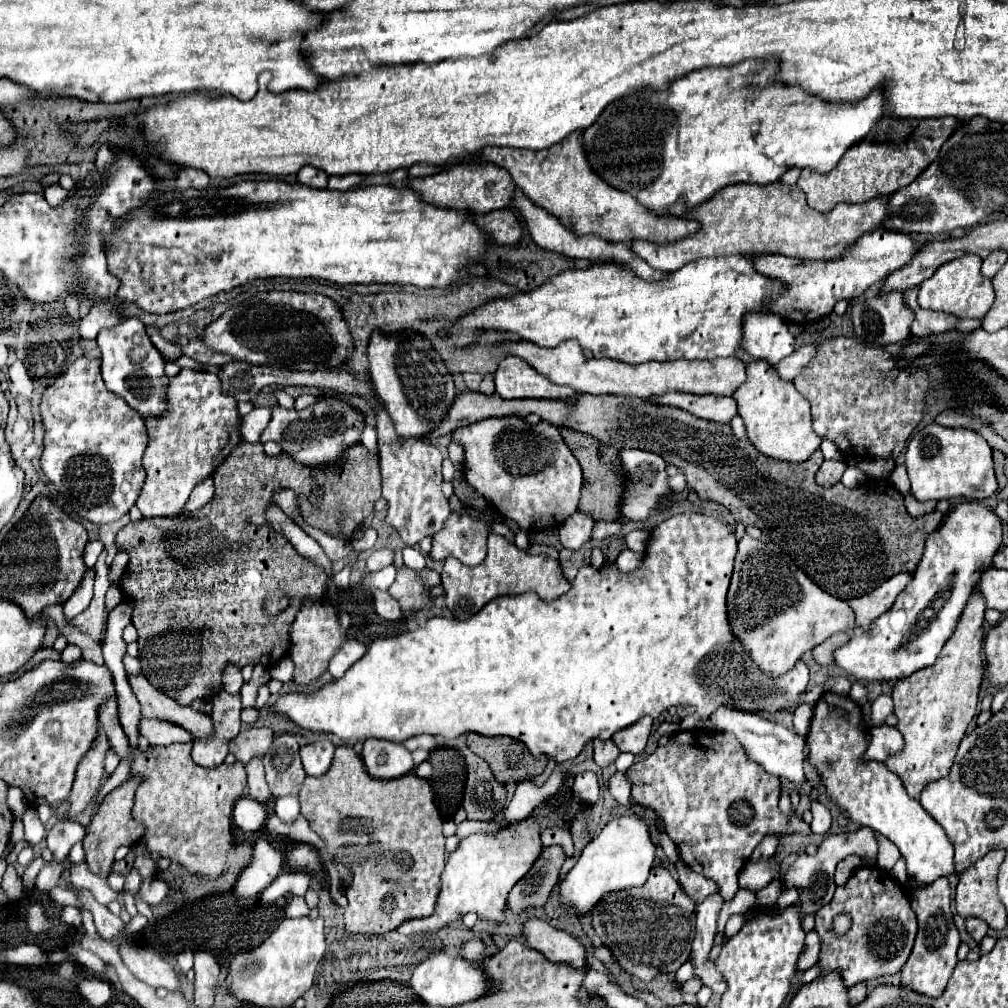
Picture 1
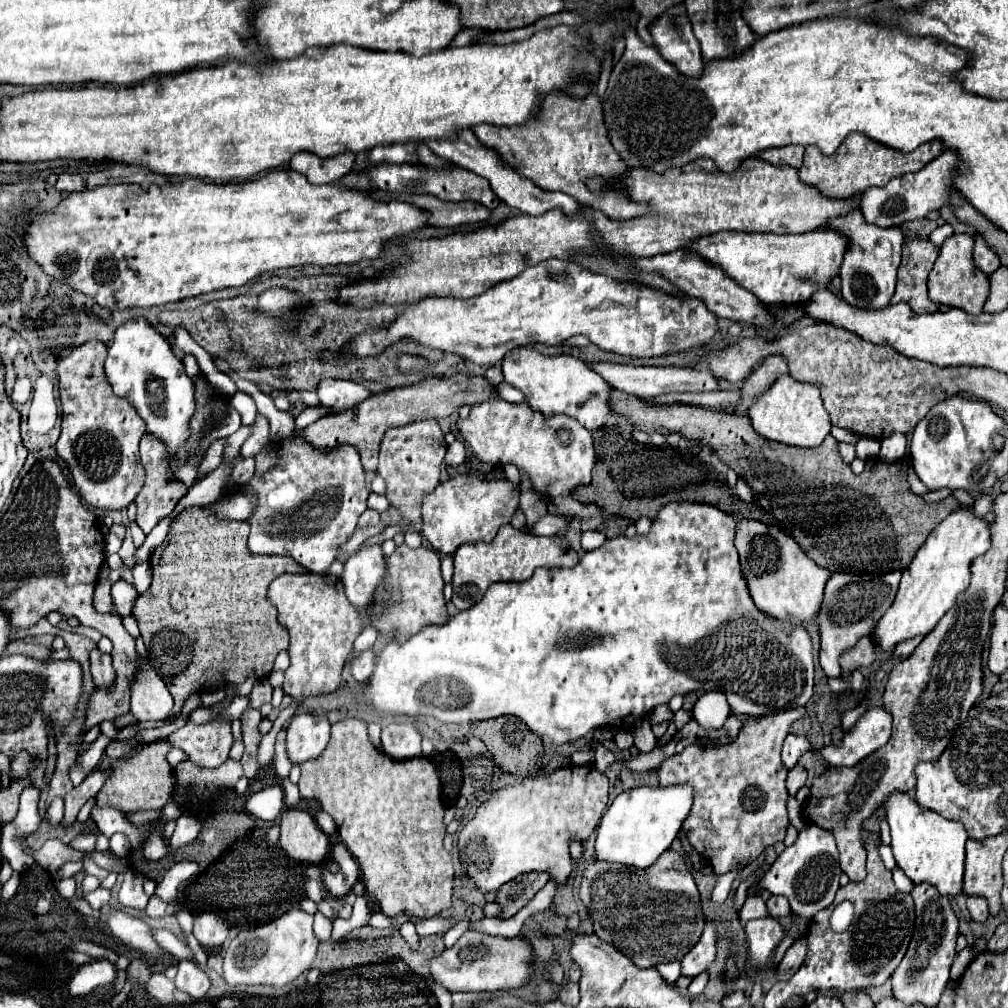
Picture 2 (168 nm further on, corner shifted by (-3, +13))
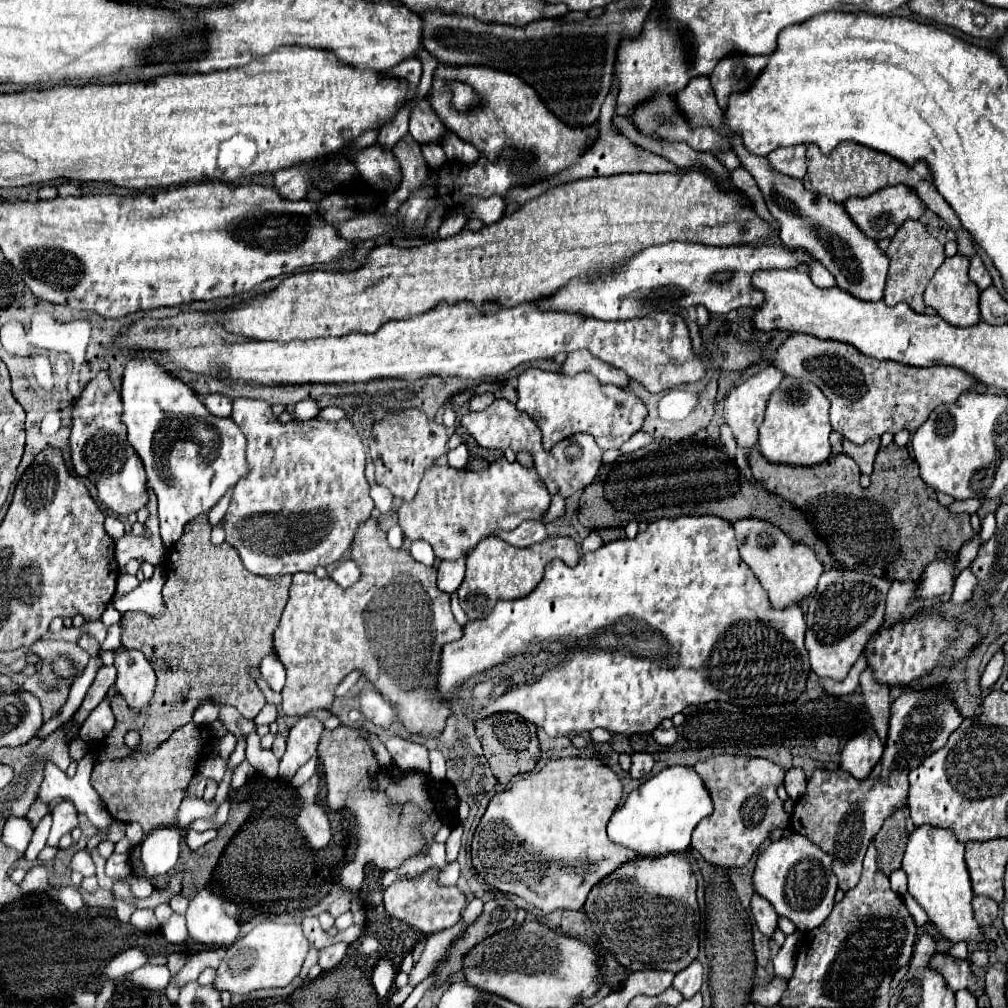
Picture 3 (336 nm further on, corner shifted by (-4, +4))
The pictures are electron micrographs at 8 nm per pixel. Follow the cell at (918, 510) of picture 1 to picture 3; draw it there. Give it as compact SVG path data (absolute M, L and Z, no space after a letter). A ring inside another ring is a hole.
M955 500L951 506L949 506L949 510L951 512L967 512L967 514L973 514L973 512L977 512L977 508L981 506L981 500Z

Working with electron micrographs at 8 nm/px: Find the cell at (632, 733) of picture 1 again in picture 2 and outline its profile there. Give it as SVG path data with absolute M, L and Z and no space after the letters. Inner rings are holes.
M642 721L636 731L634 731L634 745L638 747L638 751L642 753L648 753L656 747L656 737L652 733L652 727L650 727L650 721Z

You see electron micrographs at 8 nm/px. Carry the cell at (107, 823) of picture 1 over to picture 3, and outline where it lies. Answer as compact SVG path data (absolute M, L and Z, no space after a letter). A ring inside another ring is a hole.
M189 722L175 730L169 740L151 754L133 754L125 760L99 760L93 766L91 786L107 806L109 814L119 822L139 822L145 834L159 826L173 826L183 790L195 774L197 762L207 754L207 748L203 746L209 746L209 740L211 736L205 726Z

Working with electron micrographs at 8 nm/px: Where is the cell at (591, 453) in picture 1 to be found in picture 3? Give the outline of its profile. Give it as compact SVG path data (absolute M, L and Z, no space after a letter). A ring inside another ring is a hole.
M709 436L705 440L683 438L679 442L667 442L665 448L651 450L645 456L635 458L633 454L619 456L615 462L605 464L593 486L583 490L579 502L579 522L587 528L625 528L631 520L635 522L655 522L659 518L677 516L701 516L713 514L725 518L727 522L737 522L743 518L757 518L779 526L791 540L807 544L813 548L819 562L825 568L833 566L833 558L823 542L817 540L813 528L805 522L805 516L797 512L791 504L777 500L773 494L765 492L759 484L749 484L747 476L741 476L735 464L727 458L725 446L713 442Z

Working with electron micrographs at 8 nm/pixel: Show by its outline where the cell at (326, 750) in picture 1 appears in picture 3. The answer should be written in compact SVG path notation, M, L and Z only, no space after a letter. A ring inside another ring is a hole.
M303 716L287 736L287 750L279 764L279 776L289 780L299 766L311 760L311 756L319 748L319 740L323 734L323 724L313 716Z

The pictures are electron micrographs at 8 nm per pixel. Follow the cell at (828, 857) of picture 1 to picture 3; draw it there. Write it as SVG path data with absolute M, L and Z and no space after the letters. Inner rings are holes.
M791 834L791 838L781 838L759 854L753 874L753 888L771 902L779 916L789 918L795 926L799 926L799 930L807 932L819 928L833 910L837 876L831 864L833 858L827 852L821 852L817 844L801 834Z

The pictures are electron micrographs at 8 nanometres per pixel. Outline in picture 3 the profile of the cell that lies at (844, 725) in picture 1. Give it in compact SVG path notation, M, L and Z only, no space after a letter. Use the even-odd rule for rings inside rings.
M917 826L909 832L903 866L909 878L909 894L923 906L929 920L941 930L941 934L953 942L981 940L981 928L971 910L971 882L963 860L963 844L953 836L953 830L941 830L935 826Z

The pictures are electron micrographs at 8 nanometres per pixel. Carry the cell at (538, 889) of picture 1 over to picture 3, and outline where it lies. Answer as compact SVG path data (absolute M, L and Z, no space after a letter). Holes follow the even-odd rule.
M499 896L491 902L485 904L483 914L479 916L477 922L469 924L465 934L453 944L445 964L439 970L439 980L435 984L441 984L443 980L447 980L451 974L461 970L461 960L465 956L465 952L469 952L475 944L479 944L481 940L485 940L487 936L511 928L515 924L515 916L517 916L517 906L513 900L509 900L509 896Z

